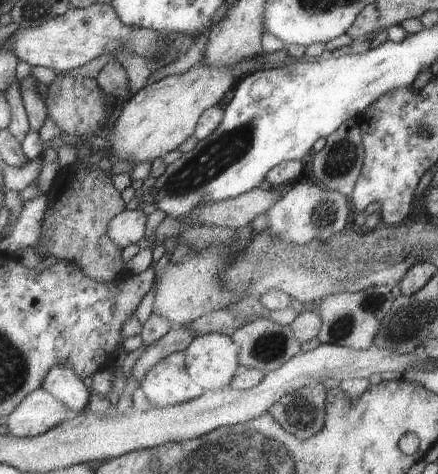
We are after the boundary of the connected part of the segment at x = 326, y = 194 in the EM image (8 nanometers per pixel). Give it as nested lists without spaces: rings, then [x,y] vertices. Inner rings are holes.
[[[299,180],[288,187],[288,192],[265,213],[268,215],[270,231],[284,242],[293,245],[307,245],[311,240],[327,241],[333,234],[339,233],[350,222],[352,206],[348,197],[340,191],[319,188],[312,182]]]

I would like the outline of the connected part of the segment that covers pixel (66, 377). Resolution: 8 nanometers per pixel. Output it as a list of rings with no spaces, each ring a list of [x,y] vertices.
[[[58,363],[47,376],[44,387],[65,400],[76,415],[87,409],[91,389],[84,385],[84,378],[72,363]]]

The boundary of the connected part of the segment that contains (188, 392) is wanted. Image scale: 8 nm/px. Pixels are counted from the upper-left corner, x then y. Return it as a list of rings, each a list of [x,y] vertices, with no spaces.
[[[185,351],[164,357],[154,365],[140,382],[148,403],[158,408],[179,405],[199,397],[204,388],[188,374]]]

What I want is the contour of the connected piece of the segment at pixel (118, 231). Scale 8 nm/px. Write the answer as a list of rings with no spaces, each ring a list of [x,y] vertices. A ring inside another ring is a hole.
[[[140,209],[119,212],[114,219],[108,223],[107,233],[120,249],[128,245],[140,243],[146,237],[147,215]]]

